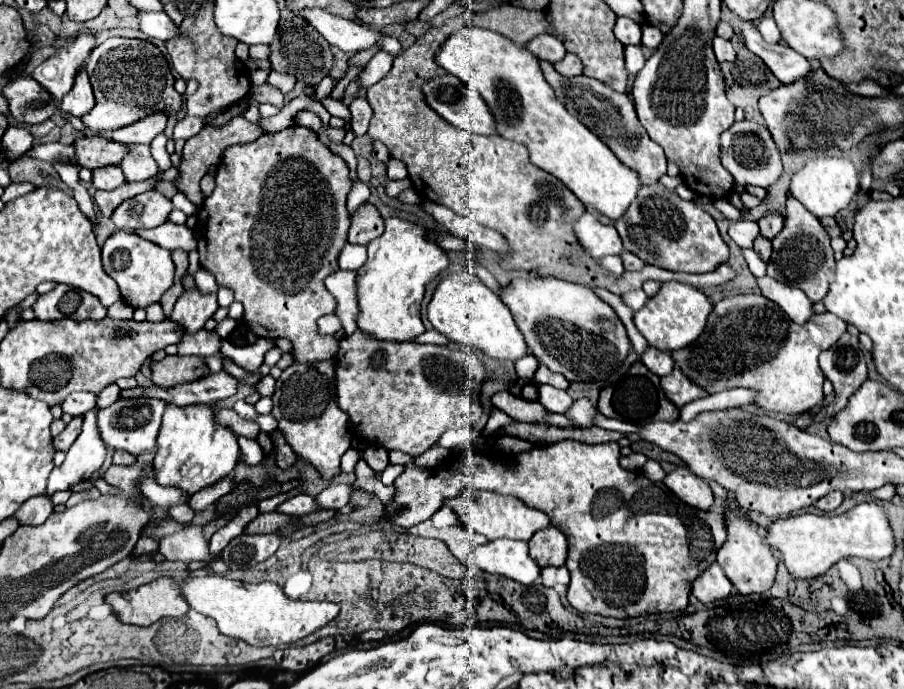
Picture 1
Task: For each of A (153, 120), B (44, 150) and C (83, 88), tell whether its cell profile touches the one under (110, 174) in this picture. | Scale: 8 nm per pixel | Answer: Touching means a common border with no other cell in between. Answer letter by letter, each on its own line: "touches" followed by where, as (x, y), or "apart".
A: apart
B: apart
C: apart

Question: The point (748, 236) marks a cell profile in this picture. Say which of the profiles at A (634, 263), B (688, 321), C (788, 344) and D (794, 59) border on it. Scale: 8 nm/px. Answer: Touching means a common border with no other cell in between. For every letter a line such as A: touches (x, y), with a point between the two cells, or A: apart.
A: apart
B: apart
C: apart
D: apart

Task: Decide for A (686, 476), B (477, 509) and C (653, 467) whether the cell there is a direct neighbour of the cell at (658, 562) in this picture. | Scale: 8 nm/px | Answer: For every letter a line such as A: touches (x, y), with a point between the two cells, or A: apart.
A: touches (683, 501)
B: touches (508, 495)
C: touches (648, 478)

